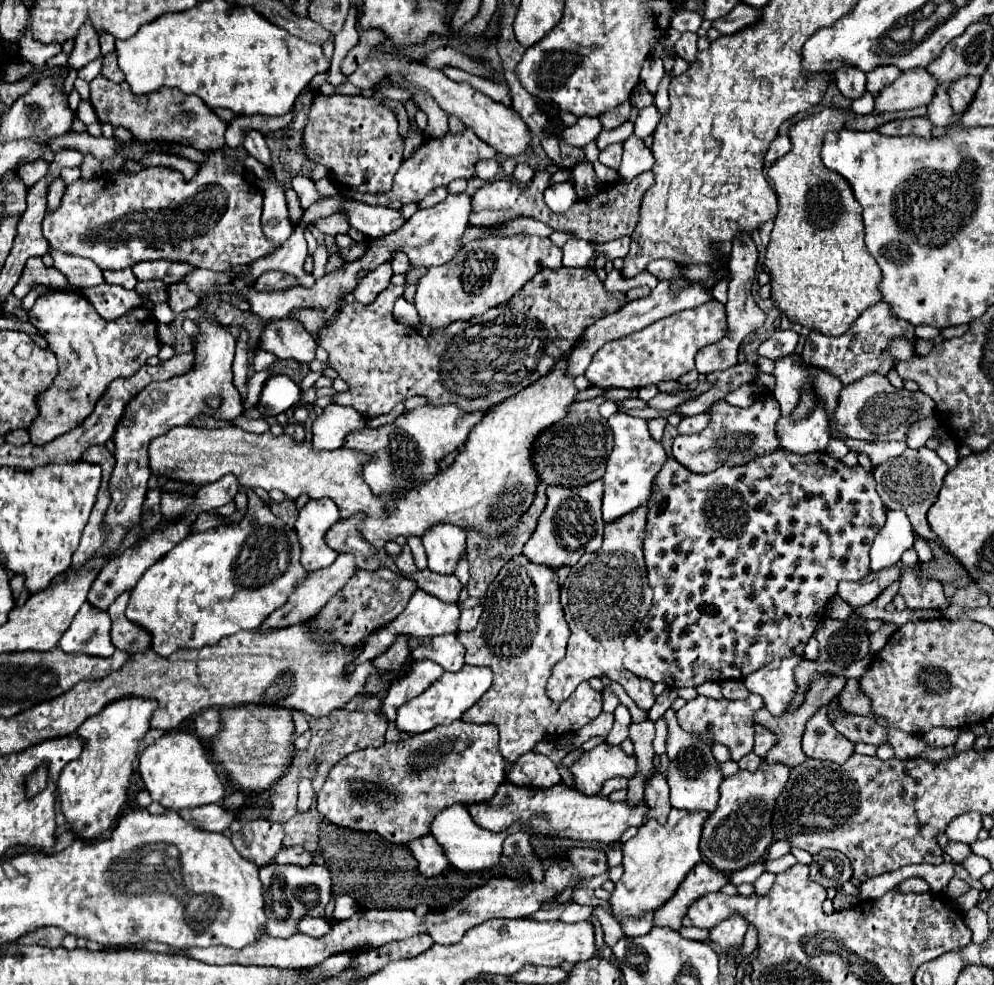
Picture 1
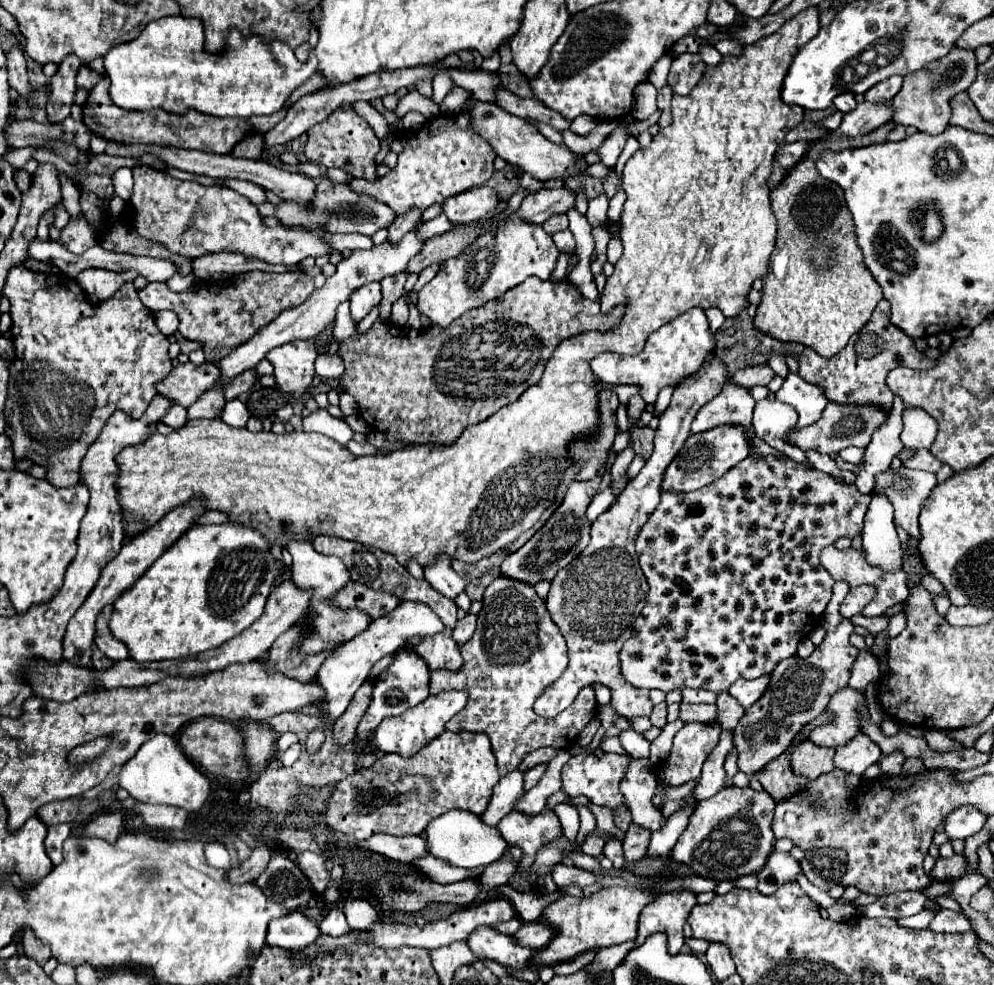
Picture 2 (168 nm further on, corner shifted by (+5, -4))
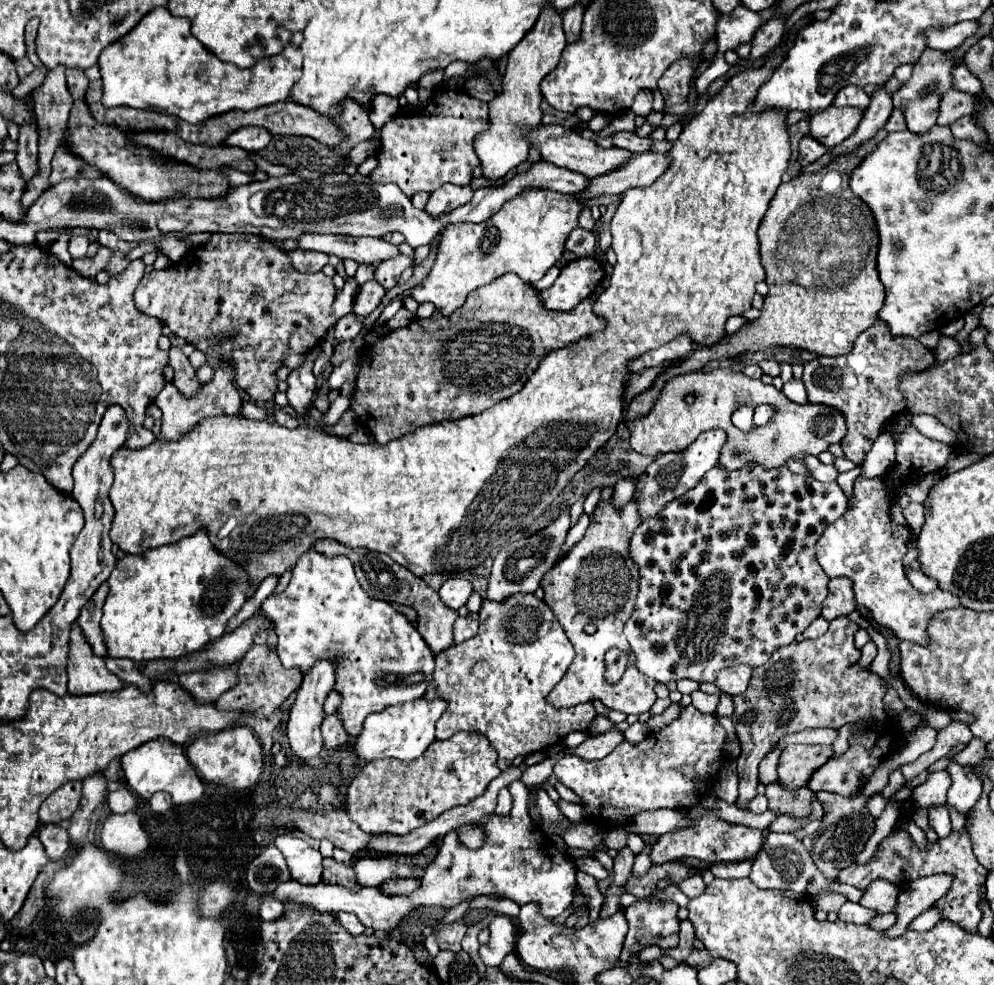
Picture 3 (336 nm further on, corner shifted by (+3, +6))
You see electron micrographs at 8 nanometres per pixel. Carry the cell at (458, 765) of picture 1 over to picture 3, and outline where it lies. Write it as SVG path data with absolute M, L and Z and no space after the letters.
M457 732L449 740L435 740L427 750L425 756L413 760L413 762L401 762L401 760L373 760L365 764L359 774L353 778L353 782L347 788L347 814L353 818L363 832L391 832L391 834L409 834L411 830L419 828L421 824L427 824L429 820L435 820L445 810L451 810L455 806L463 806L477 796L483 796L489 782L499 776L497 768L497 752L493 752L493 746L485 736L477 736L475 732Z

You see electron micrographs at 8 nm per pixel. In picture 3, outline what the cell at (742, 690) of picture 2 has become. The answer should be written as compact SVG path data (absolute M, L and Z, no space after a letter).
M733 666L733 668L725 668L717 674L715 684L731 694L731 696L739 696L741 692L745 692L745 688L749 686L749 680L753 676L753 668L749 666Z

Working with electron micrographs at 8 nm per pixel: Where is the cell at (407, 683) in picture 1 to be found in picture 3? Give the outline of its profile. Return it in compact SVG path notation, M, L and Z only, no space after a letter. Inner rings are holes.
M313 548L307 550L297 560L289 586L281 594L271 594L261 604L261 612L275 624L277 652L285 668L297 666L305 674L317 660L335 658L335 690L343 694L337 712L349 736L361 734L369 714L425 694L435 668L433 652L403 614L365 594L349 558L329 558ZM415 674L423 674L423 680L413 680Z

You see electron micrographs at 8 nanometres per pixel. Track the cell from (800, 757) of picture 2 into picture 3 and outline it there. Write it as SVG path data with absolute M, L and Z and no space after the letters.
M793 744L781 752L779 760L779 782L791 790L801 788L809 782L809 776L821 764L825 764L833 756L831 746L805 746L805 744Z

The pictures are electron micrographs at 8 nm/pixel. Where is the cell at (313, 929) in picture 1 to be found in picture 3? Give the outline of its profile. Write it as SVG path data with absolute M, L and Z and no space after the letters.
M263 898L261 906L259 906L259 916L269 922L269 920L279 920L281 918L281 912L283 912L283 902L279 900L271 900L271 898Z

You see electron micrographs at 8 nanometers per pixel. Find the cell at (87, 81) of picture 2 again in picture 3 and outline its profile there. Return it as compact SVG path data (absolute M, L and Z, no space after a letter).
M69 68L67 70L67 86L69 86L69 92L75 100L83 98L85 90L89 86L89 78L85 76L85 72L81 72L81 68Z

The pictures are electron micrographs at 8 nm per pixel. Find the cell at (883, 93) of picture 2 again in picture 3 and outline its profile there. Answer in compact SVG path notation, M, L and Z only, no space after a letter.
M881 84L881 88L877 88L873 94L871 94L871 104L869 108L865 110L865 116L857 128L857 132L847 138L843 144L835 146L833 150L829 150L825 156L821 156L821 160L809 164L807 168L803 168L801 172L817 172L821 170L831 158L839 156L839 154L845 154L845 152L851 152L857 144L869 140L869 136L873 136L877 130L881 130L885 126L885 122L889 120L893 112L893 104L891 104L891 94L887 92L887 84Z

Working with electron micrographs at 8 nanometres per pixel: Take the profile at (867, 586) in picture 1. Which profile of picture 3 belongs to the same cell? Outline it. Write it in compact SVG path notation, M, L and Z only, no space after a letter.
M831 578L829 582L829 596L823 602L821 616L825 620L833 620L837 616L849 614L857 608L853 600L853 582L849 578Z

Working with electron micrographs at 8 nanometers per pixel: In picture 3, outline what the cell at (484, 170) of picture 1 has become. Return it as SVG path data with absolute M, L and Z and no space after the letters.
M545 4L541 10L541 16L537 18L533 30L525 34L525 38L509 52L509 64L507 72L503 76L503 94L499 98L493 98L489 102L489 118L491 128L477 136L475 140L475 152L481 160L483 176L497 180L503 178L511 168L517 168L529 152L527 140L523 140L523 132L541 124L541 80L557 66L561 52L567 44L565 32L563 32L563 16L553 8L553 4Z

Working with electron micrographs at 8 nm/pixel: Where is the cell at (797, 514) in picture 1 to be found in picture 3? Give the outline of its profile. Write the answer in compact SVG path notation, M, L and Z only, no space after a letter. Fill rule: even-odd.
M747 464L745 468L739 468L737 472L729 472L727 468L717 466L717 468L711 468L693 490L685 492L685 496L679 496L677 500L669 502L669 508L665 508L665 512L659 512L657 516L643 520L637 526L637 530L631 538L631 546L629 546L629 552L641 572L641 586L639 586L635 610L625 624L625 636L637 658L637 662L635 662L637 670L661 684L667 684L671 680L677 682L681 678L691 678L697 682L715 682L715 676L717 676L717 672L721 672L721 668L739 666L739 664L757 668L757 666L765 664L765 660L769 660L769 656L773 654L775 648L791 644L795 640L795 636L803 634L803 630L821 614L823 600L827 598L827 592L829 592L829 588L827 588L829 576L825 576L823 568L815 562L815 544L821 538L821 532L829 524L833 524L833 520L841 518L847 512L847 504L849 504L849 500L837 482L823 484L823 482L815 480L813 476L795 474L795 472L787 470L785 466L761 468L761 464ZM723 604L725 604L725 628L705 628L705 626L711 626L711 622L709 622L711 612L715 612Z

